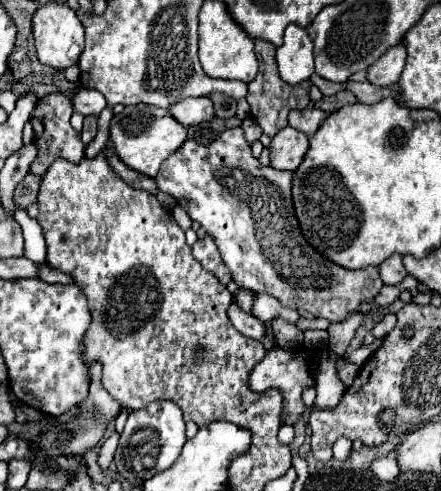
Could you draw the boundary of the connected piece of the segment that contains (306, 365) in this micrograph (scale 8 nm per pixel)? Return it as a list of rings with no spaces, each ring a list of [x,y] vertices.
[[[272,348],[268,352],[268,356],[264,356],[264,360],[260,364],[256,364],[256,368],[252,370],[250,388],[254,392],[278,388],[284,394],[284,422],[294,424],[304,412],[304,402],[300,398],[302,390],[306,386],[314,386],[314,374],[312,374],[314,360],[316,360],[316,354],[312,354],[312,350],[308,350],[308,348],[302,348],[300,352],[288,352],[282,348]]]

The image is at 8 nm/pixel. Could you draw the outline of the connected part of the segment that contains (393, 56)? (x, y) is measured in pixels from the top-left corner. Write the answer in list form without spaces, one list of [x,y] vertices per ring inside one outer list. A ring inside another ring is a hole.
[[[398,44],[384,52],[376,64],[368,70],[368,82],[376,86],[394,86],[406,64],[406,46]]]

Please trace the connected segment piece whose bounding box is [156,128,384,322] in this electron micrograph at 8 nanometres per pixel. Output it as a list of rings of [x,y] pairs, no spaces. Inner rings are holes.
[[[228,128],[210,144],[198,144],[186,140],[180,152],[174,152],[156,176],[156,184],[162,192],[174,196],[188,216],[214,238],[222,262],[228,266],[232,280],[248,290],[264,292],[280,300],[280,304],[294,310],[308,310],[314,316],[328,318],[330,322],[344,322],[350,314],[360,312],[362,304],[372,304],[382,290],[382,280],[376,266],[362,270],[348,270],[322,256],[304,236],[292,202],[292,172],[262,166],[254,158],[250,144],[244,138],[242,128]]]

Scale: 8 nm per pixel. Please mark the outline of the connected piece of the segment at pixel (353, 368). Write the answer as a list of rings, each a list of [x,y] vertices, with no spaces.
[[[340,358],[340,365],[337,368],[337,374],[340,380],[342,380],[342,384],[344,384],[346,388],[353,384],[354,378],[356,378],[359,371],[360,367],[358,367],[356,364],[344,362],[344,360]]]

